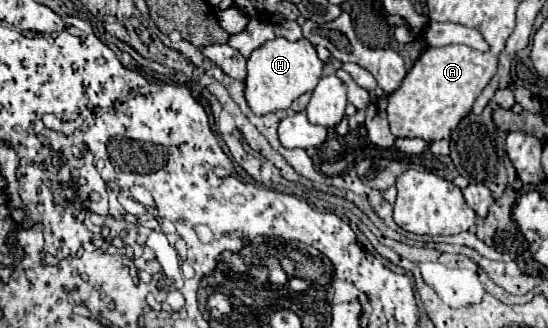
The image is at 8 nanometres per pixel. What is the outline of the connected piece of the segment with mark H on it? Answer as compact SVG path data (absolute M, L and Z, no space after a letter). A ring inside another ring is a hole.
M282 37L272 39L262 45L248 57L248 75L244 81L244 97L254 115L266 115L280 109L288 109L294 99L302 93L312 91L322 75L322 61L316 55L316 49L310 41L302 39L298 43L290 43Z

